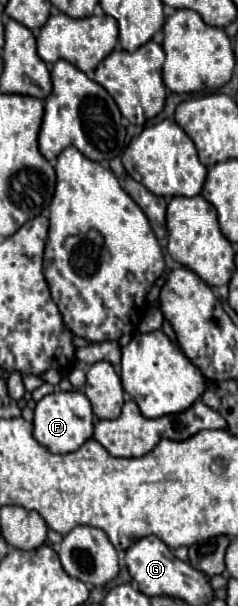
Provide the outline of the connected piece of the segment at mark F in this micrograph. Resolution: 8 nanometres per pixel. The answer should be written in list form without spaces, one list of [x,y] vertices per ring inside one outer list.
[[[56,391],[36,403],[34,409],[34,439],[50,453],[72,453],[92,437],[94,413],[90,401],[80,391]]]

